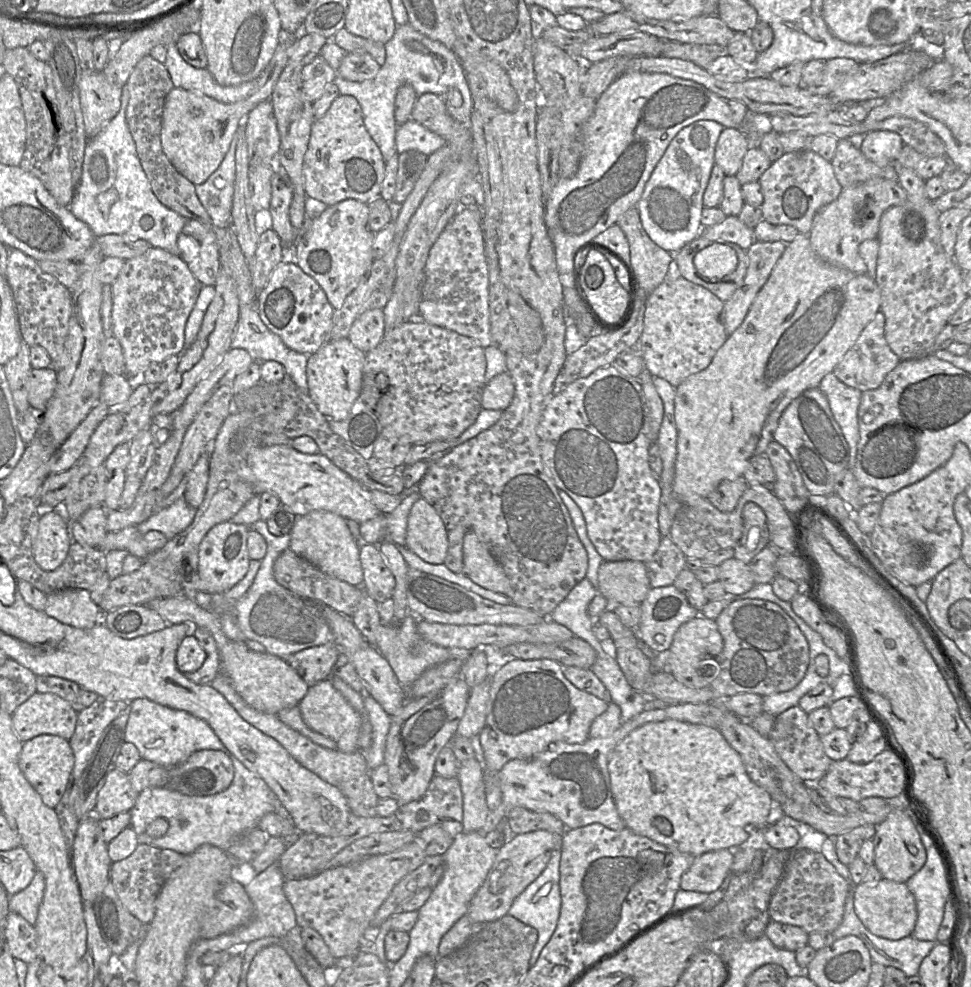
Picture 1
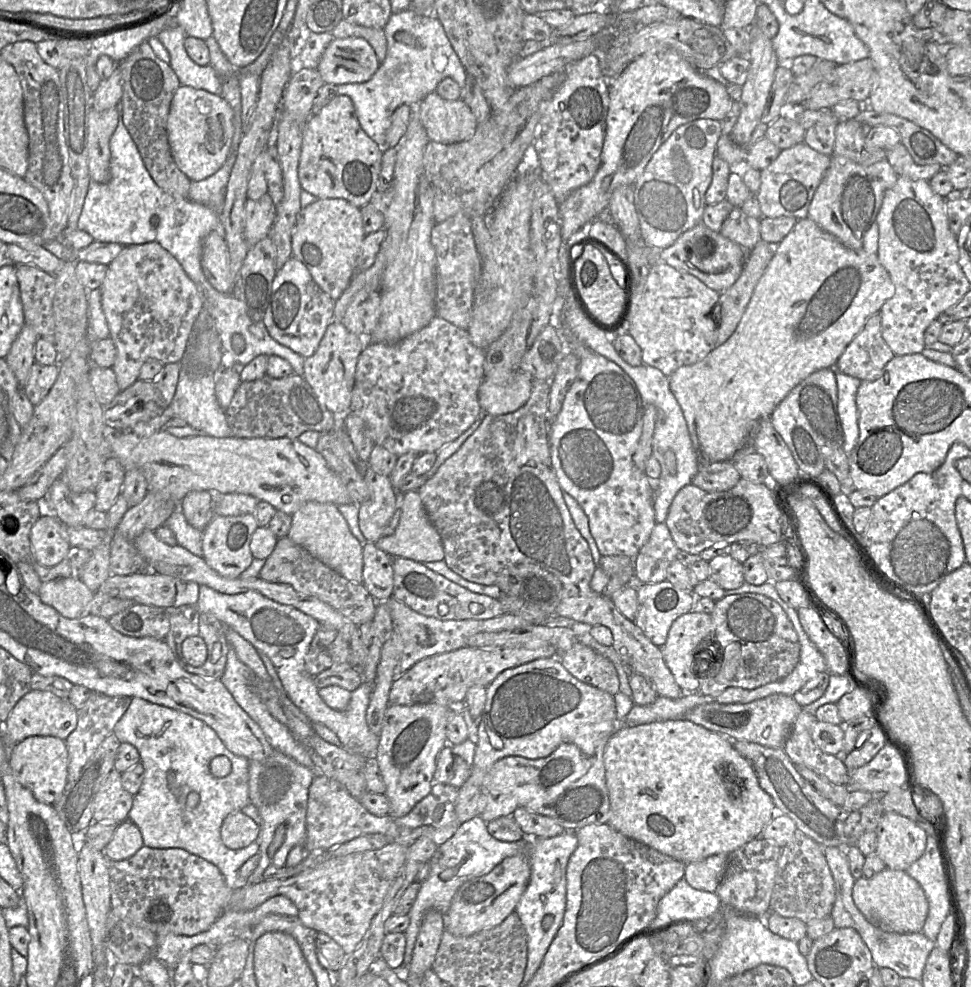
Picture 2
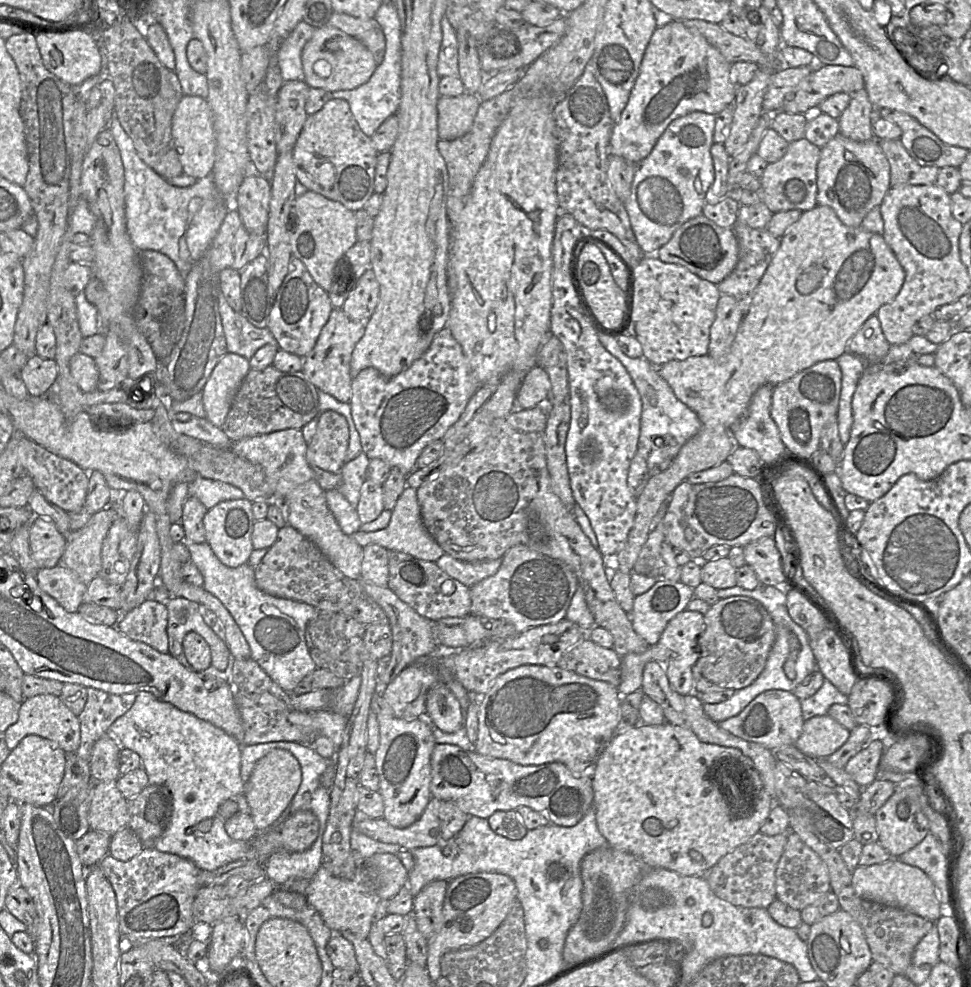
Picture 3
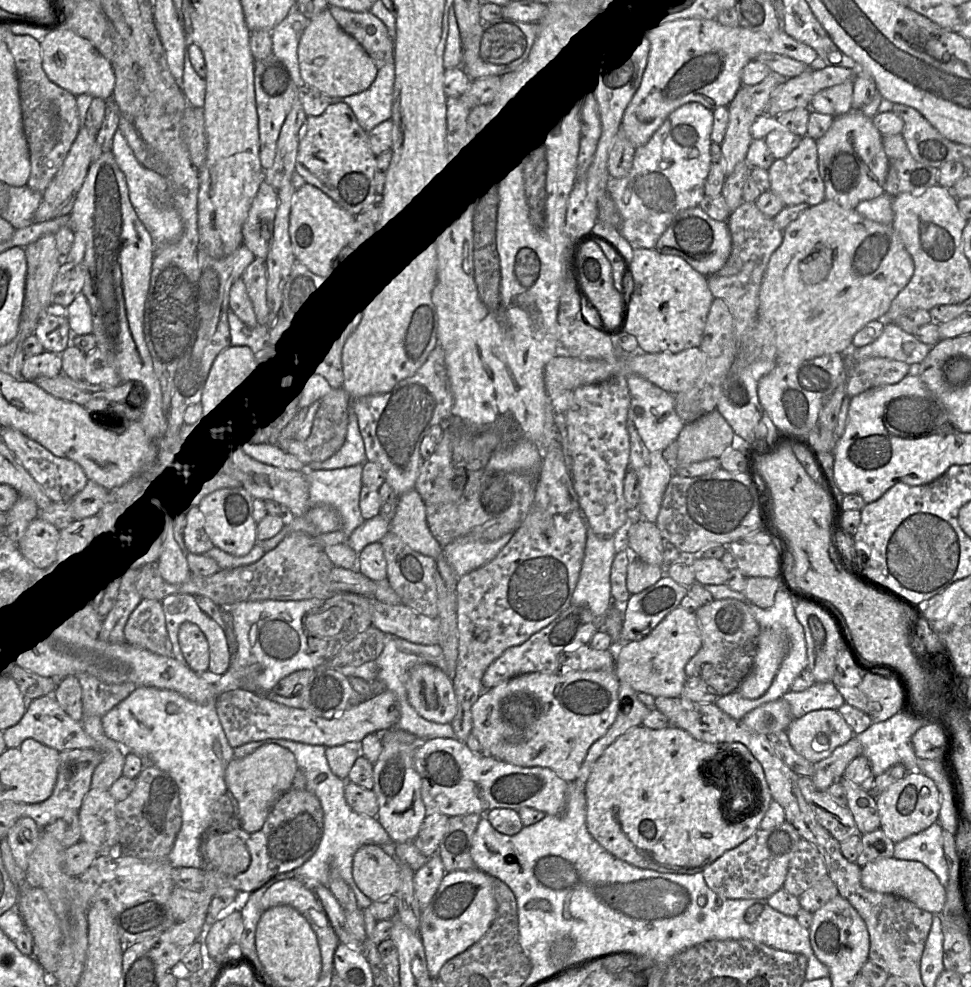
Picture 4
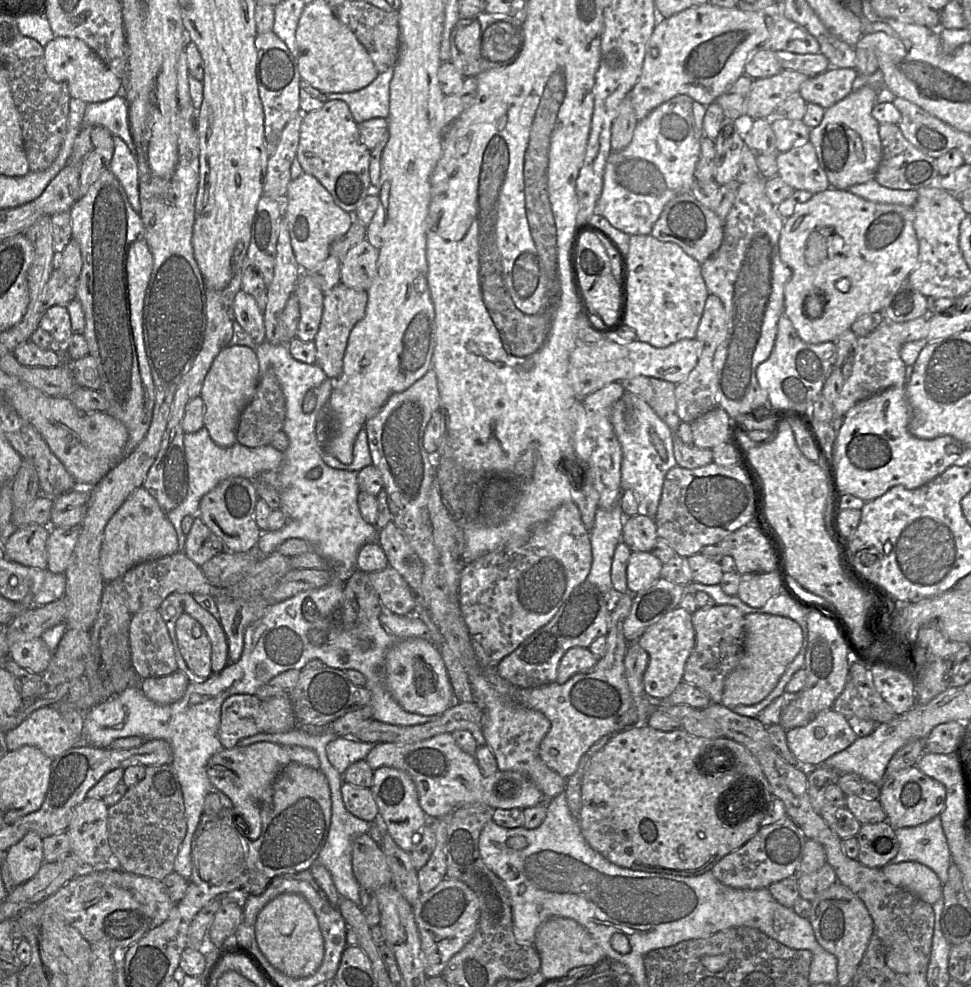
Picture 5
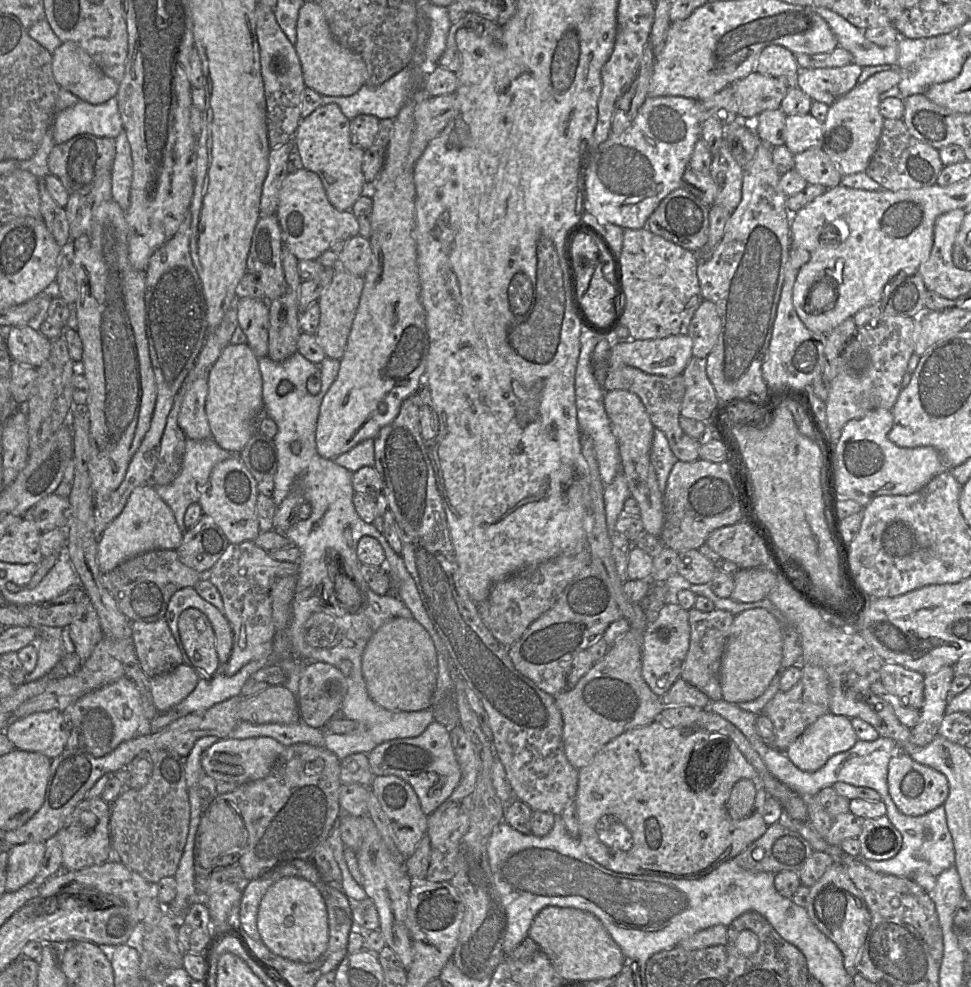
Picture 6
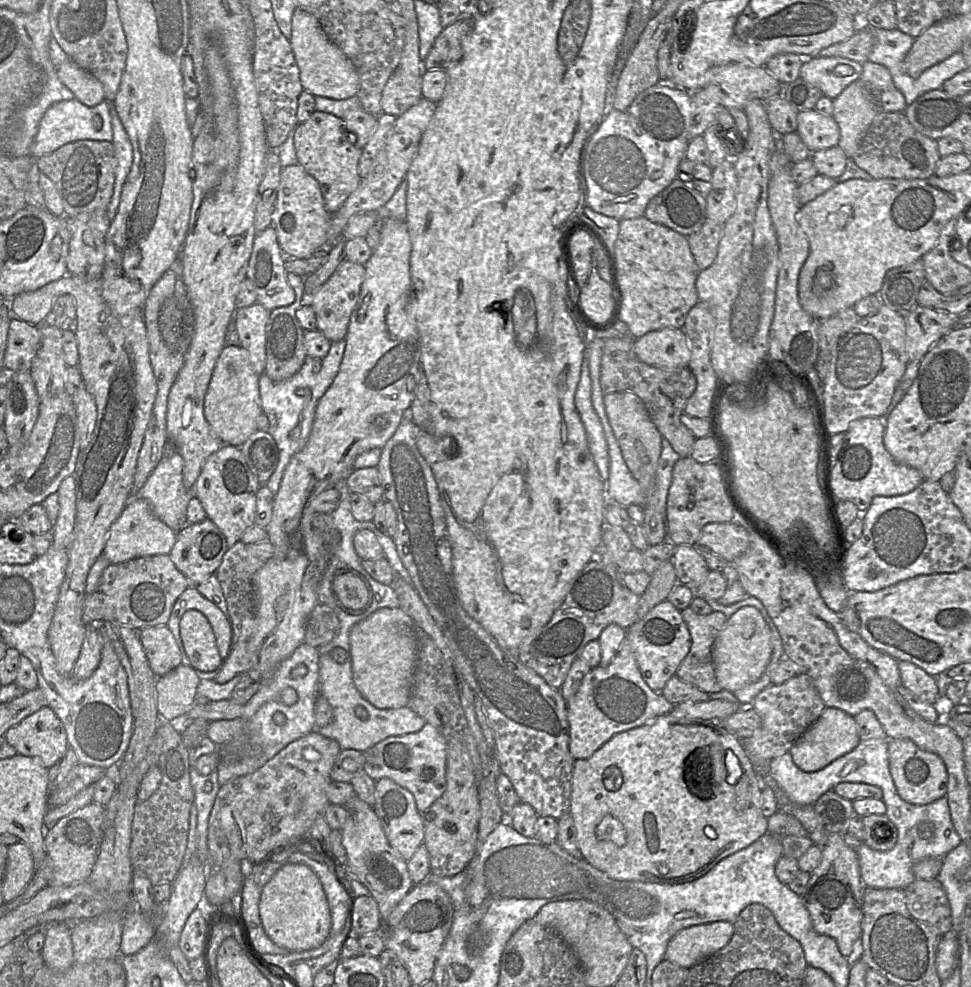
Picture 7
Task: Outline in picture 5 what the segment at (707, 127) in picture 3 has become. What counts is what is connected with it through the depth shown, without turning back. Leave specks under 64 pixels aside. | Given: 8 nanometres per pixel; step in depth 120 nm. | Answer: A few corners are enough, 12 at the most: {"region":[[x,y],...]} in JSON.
{"region":[[681,94],[607,159],[595,213],[649,235],[691,193],[706,106]]}

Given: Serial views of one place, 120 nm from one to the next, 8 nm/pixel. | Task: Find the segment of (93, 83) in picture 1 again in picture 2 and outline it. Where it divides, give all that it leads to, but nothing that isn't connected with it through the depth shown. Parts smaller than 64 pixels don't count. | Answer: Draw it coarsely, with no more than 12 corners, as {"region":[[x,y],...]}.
{"region":[[116,107],[89,113],[88,170],[110,180]]}

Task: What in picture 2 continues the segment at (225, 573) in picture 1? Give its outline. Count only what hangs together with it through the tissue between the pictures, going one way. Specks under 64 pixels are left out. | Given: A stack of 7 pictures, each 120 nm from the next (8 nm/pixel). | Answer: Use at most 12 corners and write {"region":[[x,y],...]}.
{"region":[[253,514],[214,516],[202,558],[238,578],[253,560]]}

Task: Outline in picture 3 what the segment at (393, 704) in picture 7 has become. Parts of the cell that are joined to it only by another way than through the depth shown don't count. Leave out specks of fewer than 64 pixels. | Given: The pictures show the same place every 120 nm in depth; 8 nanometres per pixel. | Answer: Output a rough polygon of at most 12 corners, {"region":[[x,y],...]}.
{"region":[[444,683],[427,694],[425,718],[445,733],[464,727],[460,703]]}

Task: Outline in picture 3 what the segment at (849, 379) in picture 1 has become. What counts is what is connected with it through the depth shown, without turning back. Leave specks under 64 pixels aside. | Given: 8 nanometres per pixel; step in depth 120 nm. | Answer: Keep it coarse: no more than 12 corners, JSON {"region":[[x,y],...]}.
{"region":[[877,315],[868,318],[847,351],[869,363],[887,355],[887,342]]}

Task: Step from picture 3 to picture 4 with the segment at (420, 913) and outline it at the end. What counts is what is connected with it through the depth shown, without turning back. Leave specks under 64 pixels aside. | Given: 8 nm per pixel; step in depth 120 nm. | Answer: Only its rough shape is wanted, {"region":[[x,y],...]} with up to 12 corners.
{"region":[[438,853],[414,875],[424,910],[447,872]]}

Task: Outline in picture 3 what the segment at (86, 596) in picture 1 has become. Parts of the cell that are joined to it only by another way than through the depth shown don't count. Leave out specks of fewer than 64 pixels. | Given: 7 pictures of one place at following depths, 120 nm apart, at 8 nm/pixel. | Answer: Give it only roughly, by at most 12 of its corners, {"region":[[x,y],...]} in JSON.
{"region":[[62,563],[38,569],[38,586],[68,613],[84,603],[87,583]]}

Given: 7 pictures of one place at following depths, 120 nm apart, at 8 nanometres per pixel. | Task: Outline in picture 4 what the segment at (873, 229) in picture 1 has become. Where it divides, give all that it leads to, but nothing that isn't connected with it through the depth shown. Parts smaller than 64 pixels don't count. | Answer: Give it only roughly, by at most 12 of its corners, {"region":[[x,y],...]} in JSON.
{"region":[[851,109],[816,140],[825,199],[855,210],[885,193],[871,117]]}

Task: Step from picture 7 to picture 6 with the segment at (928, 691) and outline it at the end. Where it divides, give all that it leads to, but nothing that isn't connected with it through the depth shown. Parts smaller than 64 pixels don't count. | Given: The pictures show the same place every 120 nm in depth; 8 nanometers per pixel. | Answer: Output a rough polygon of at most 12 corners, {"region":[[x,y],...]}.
{"region":[[885,662],[880,681],[906,706],[920,710],[924,675]]}

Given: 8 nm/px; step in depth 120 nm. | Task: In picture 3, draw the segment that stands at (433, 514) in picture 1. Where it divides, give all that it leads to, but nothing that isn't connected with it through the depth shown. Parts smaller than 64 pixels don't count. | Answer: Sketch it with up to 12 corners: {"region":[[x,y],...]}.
{"region":[[406,485],[386,528],[358,531],[377,544],[436,562],[445,553],[423,524],[416,489]]}

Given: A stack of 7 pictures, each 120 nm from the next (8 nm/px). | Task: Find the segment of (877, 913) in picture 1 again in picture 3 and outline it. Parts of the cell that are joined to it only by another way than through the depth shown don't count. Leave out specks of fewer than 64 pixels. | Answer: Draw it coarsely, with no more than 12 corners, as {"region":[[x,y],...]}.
{"region":[[898,859],[853,871],[858,897],[926,920],[935,885]]}

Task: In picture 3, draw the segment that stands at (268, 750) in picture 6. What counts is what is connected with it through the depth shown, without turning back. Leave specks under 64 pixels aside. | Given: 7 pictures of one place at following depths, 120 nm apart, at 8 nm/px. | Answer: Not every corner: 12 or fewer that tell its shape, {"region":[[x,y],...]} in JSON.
{"region":[[273,749],[243,794],[258,831],[275,824],[300,783],[300,765]]}

